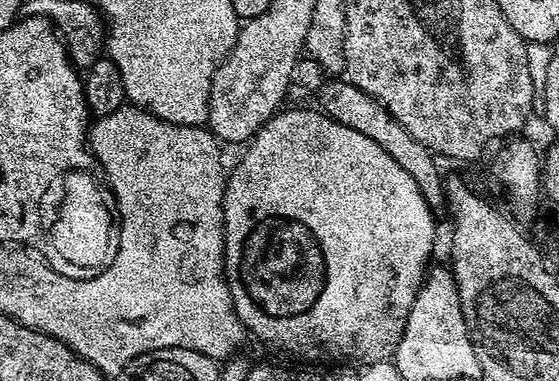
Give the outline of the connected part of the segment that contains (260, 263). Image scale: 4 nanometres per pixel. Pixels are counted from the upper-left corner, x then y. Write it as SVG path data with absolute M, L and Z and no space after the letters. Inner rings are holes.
M298 107L295 111L279 110L249 140L242 160L229 172L226 192L222 202L224 225L226 226L226 254L224 274L232 297L236 317L251 336L262 343L271 343L282 351L303 355L306 359L347 359L350 365L385 363L393 356L402 339L412 301L422 286L424 272L427 270L426 254L430 251L430 230L434 223L430 207L424 201L416 181L400 169L400 165L372 137L364 137L356 129L337 123L321 110L305 111Z

